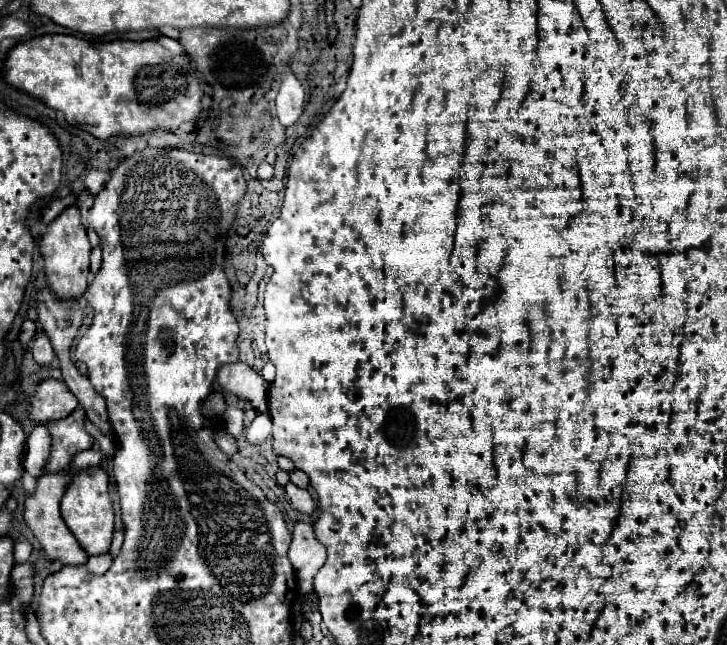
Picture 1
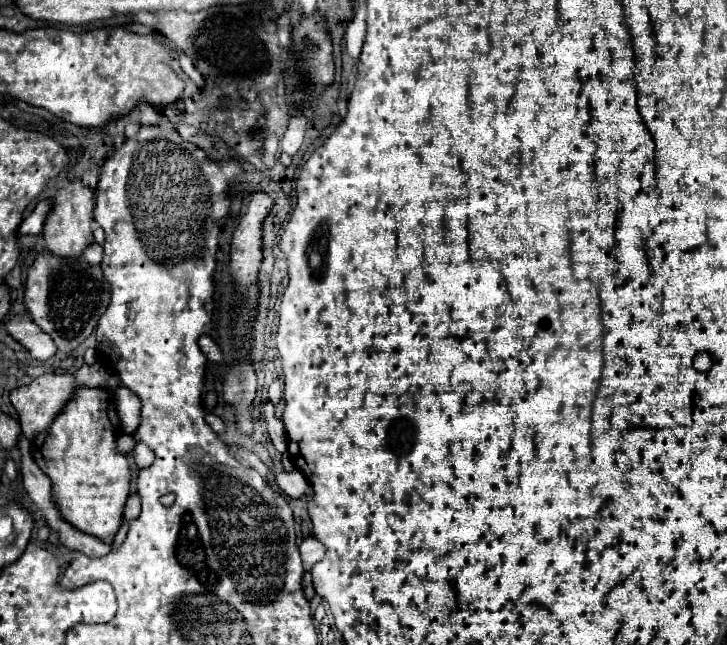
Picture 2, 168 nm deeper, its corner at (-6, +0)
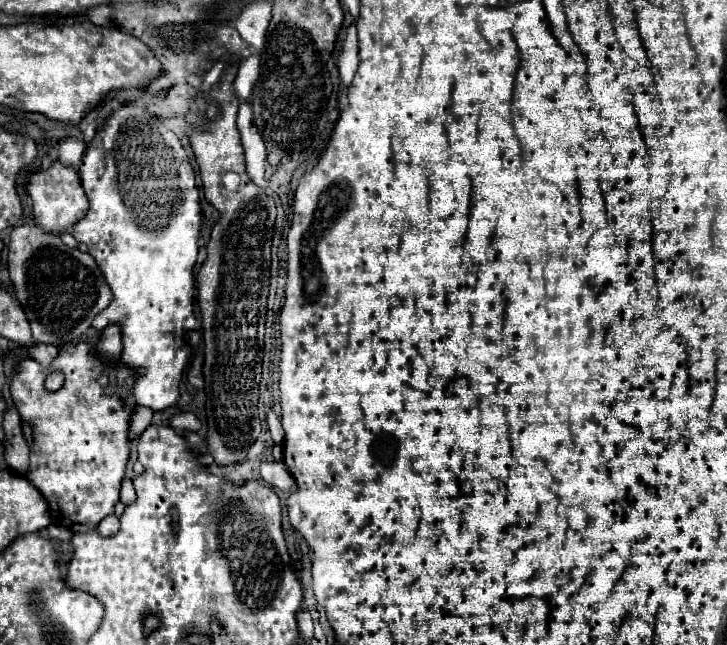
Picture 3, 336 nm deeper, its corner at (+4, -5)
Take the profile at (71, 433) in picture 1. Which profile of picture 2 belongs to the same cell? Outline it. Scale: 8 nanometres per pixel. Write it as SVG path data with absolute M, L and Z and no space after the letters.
M80 385L52 425L32 439L34 461L52 481L52 497L62 519L104 541L112 541L120 529L124 503L130 495L130 461L116 447L120 433L114 391Z

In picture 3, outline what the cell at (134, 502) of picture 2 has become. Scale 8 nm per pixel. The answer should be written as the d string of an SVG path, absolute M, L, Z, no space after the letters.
M126 476L124 480L122 480L122 496L120 496L120 502L122 504L132 504L136 500L136 492L134 492L134 486L132 486L132 478L130 476Z

